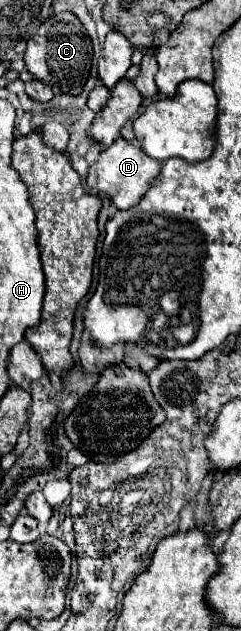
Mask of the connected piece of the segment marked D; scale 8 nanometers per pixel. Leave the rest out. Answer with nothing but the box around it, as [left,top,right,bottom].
[86,137,162,209]

